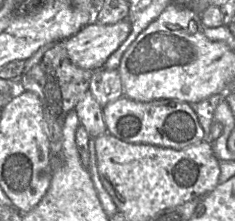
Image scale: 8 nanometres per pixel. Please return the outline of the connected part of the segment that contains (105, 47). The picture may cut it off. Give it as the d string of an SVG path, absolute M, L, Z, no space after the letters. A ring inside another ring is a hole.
M123 19L113 25L89 23L65 41L70 61L85 70L103 68L131 31L130 22Z

